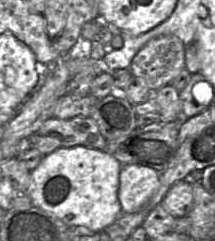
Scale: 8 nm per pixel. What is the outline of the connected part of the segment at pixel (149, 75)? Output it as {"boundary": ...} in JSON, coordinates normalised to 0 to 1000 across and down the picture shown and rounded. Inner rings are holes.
{"boundary":[[[749,145],[698,162],[614,245],[600,278],[628,320],[679,332],[702,361],[740,365],[791,349],[809,320],[860,282],[860,187],[809,145]]]}

